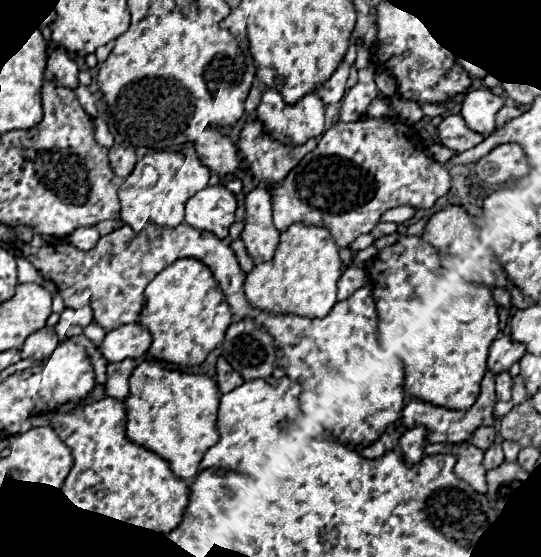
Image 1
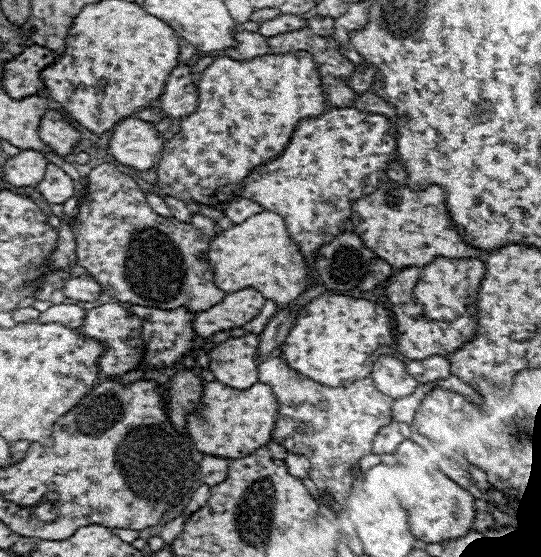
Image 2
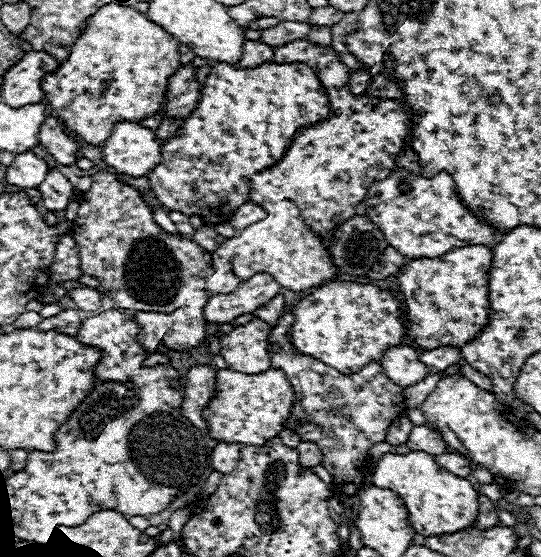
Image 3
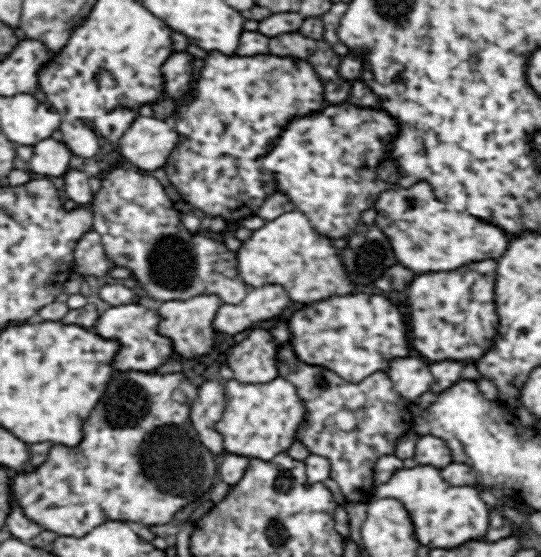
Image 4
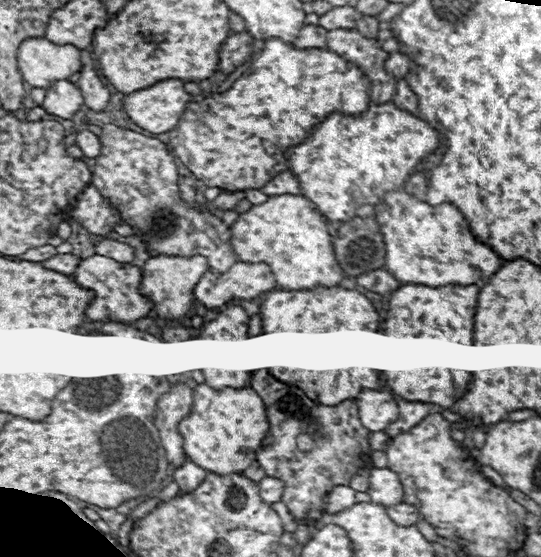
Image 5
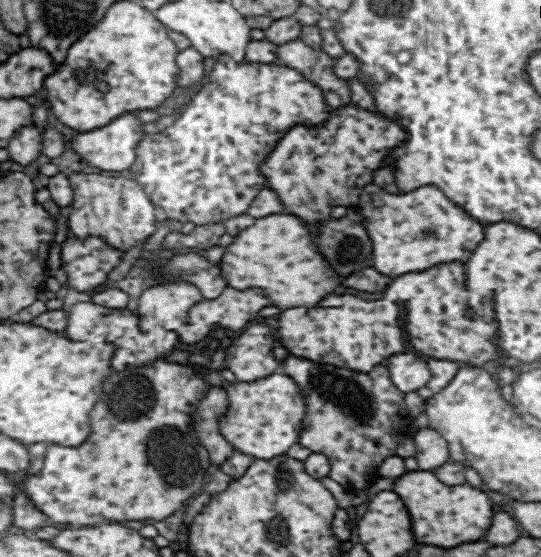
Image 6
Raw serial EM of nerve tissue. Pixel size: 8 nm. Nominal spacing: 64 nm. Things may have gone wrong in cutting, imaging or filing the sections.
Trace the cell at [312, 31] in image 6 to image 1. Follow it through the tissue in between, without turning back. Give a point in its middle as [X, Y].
[483, 438]

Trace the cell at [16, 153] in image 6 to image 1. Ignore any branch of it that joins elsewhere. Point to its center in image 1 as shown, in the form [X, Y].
[477, 109]

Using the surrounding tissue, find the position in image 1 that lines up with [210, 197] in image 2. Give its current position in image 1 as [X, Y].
[371, 265]

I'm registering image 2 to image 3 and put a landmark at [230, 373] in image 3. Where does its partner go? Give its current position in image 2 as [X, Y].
[218, 386]

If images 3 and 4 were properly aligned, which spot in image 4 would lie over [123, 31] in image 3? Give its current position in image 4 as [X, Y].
[116, 19]

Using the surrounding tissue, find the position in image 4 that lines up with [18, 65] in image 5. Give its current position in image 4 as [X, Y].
[1, 128]

